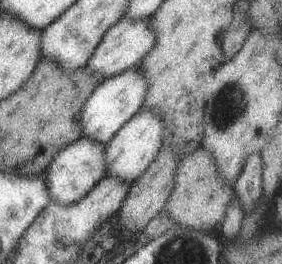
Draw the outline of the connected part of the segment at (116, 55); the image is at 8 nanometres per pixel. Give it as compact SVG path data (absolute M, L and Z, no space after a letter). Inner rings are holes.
M124 16L120 22L109 28L109 31L101 40L95 52L91 54L91 58L87 60L87 70L93 72L93 74L99 74L99 76L103 76L107 80L111 76L117 76L117 74L125 72L127 68L138 67L141 60L155 46L155 32L149 26L150 18L145 17L141 18L141 20L131 20L131 18Z

